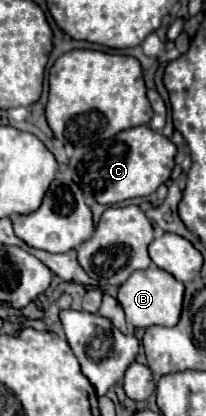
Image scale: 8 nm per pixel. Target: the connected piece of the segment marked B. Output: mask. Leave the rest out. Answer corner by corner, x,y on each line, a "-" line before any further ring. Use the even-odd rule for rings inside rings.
151,265
143,271
135,271
121,287
117,301
121,303
127,325
133,327
151,327
151,325
165,325
171,327
179,321
181,313
181,303
183,303
183,283
171,277
171,273
159,269
157,265

